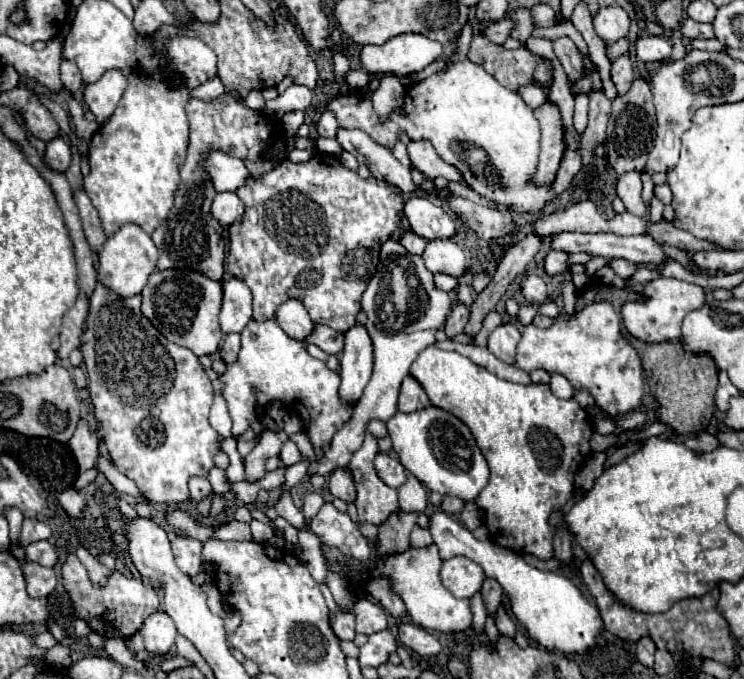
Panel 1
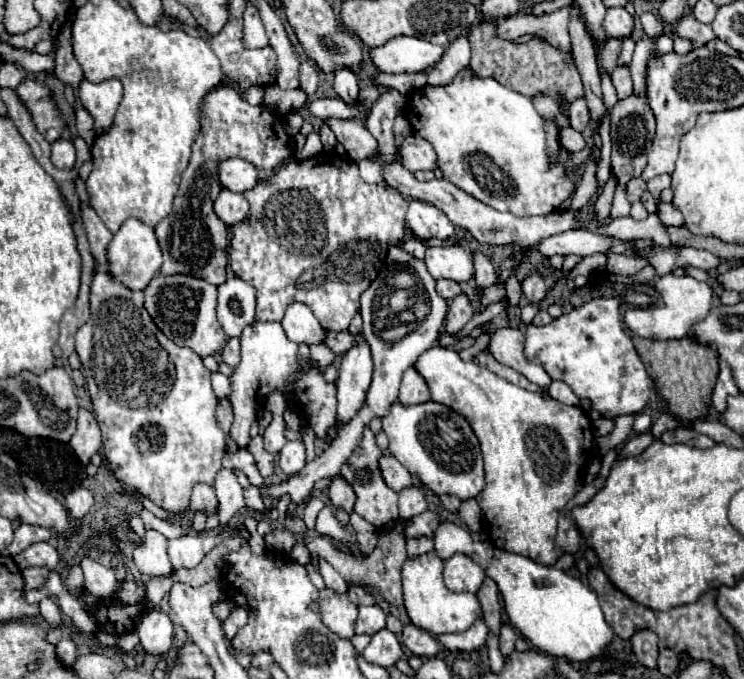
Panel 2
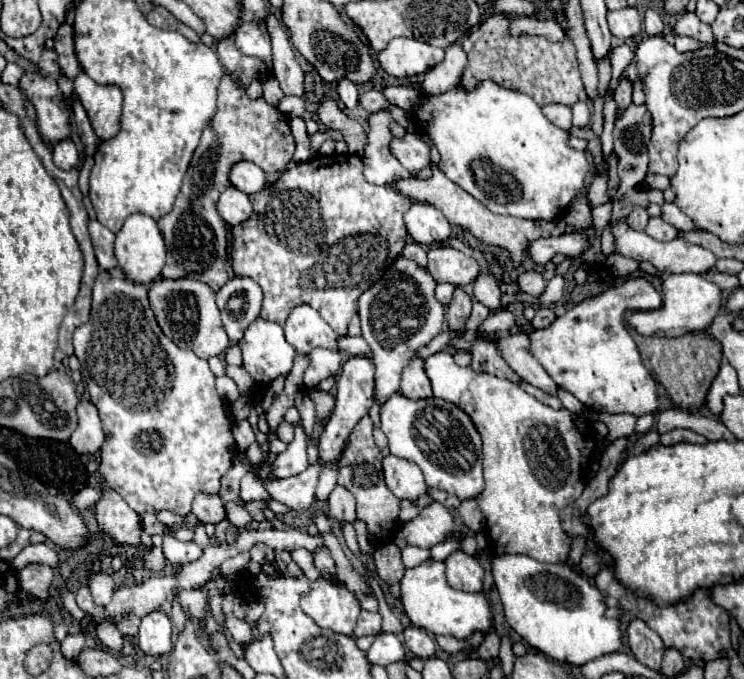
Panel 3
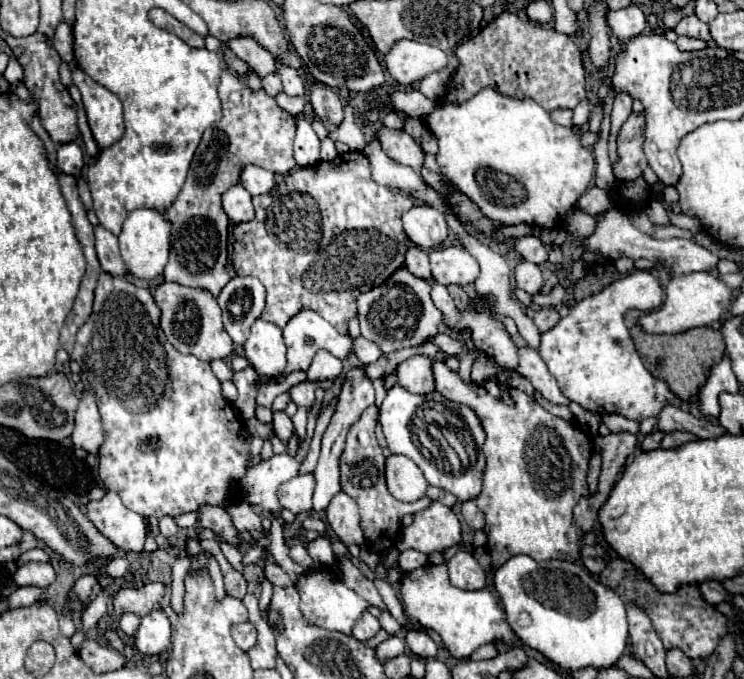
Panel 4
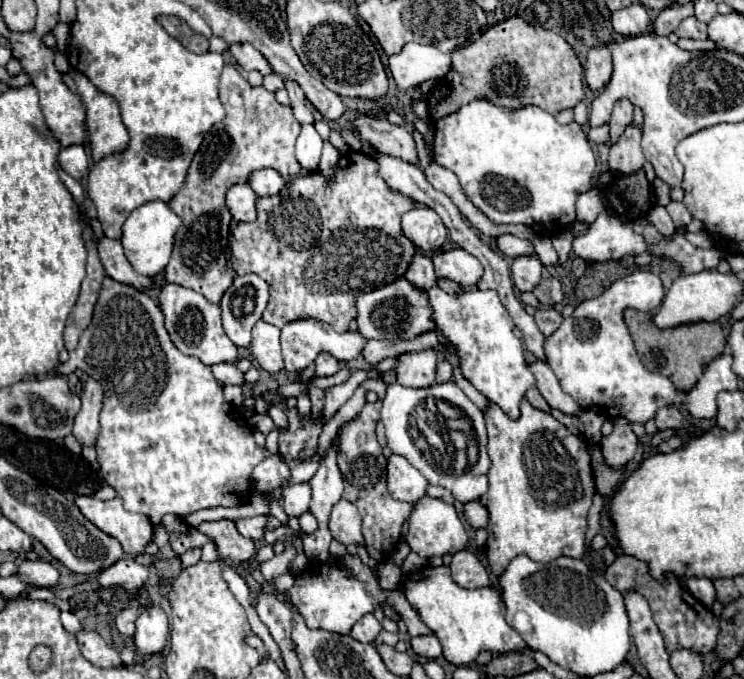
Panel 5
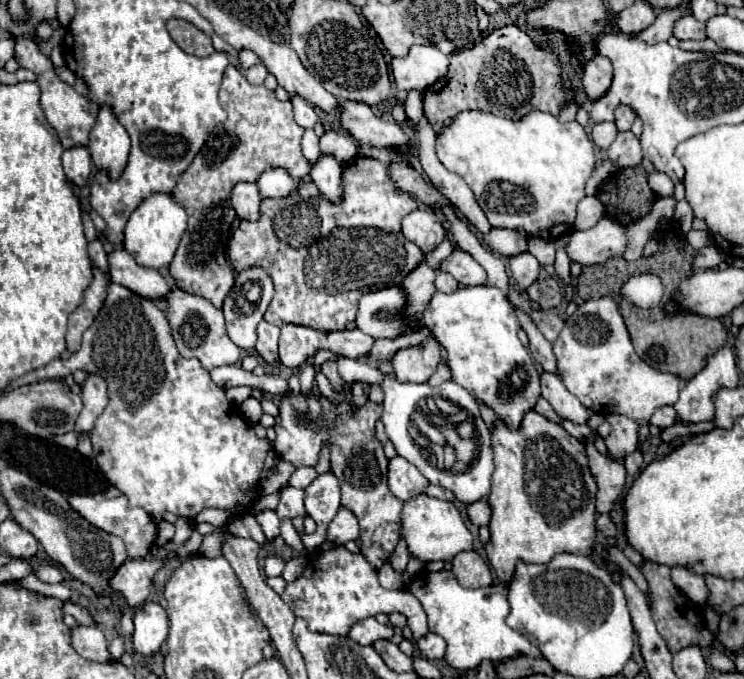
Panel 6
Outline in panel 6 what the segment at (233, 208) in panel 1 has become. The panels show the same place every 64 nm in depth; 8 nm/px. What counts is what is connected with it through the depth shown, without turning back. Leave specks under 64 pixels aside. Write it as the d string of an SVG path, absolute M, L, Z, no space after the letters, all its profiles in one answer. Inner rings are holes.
M240 182L232 190L232 206L236 208L238 218L256 222L260 218L260 190L254 182Z

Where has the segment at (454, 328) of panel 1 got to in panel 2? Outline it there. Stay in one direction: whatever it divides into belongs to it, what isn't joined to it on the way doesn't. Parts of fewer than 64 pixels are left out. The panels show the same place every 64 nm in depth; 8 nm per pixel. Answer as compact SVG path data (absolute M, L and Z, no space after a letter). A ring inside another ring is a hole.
M458 294L452 300L452 304L448 308L448 314L446 314L446 332L448 334L460 332L466 326L466 322L470 322L472 316L474 316L474 312L472 312L468 296L466 294Z

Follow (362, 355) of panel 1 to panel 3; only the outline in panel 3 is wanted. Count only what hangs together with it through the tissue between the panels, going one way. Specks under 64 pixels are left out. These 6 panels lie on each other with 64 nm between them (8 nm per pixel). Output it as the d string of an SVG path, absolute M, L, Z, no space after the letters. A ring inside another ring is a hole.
M350 358L348 362L344 362L342 366L342 374L338 378L338 394L336 394L336 408L330 414L322 434L320 434L320 464L322 464L322 472L320 472L320 482L316 488L316 498L318 500L328 500L330 492L336 488L336 480L338 480L338 458L346 446L346 438L350 436L352 428L358 424L358 420L368 414L370 406L374 404L374 364L366 358Z

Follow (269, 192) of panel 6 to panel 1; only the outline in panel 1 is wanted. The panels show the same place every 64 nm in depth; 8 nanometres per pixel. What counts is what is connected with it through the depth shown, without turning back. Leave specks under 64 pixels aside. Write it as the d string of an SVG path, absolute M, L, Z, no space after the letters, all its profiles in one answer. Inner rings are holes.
M212 152L212 156L208 156L206 168L218 192L236 192L240 186L246 184L248 178L252 178L244 160L224 156L224 152Z

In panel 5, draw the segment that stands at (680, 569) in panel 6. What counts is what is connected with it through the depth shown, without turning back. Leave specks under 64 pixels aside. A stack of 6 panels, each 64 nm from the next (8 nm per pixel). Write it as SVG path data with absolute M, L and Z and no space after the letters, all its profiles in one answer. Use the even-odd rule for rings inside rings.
M682 578L680 580L682 586L688 588L688 592L700 600L702 604L710 606L710 602L716 600L716 592L714 592L714 584L710 578Z

